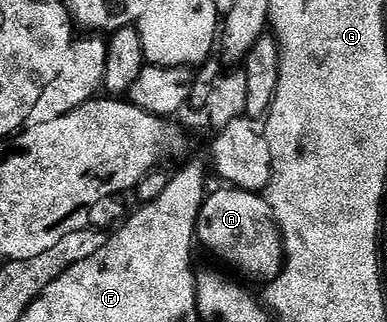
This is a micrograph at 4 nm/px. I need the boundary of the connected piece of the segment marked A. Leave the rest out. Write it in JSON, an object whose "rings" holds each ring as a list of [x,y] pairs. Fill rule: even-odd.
{"rings":[[[222,187],[206,198],[197,218],[196,240],[215,257],[247,275],[263,282],[274,279],[284,263],[281,231],[268,203],[256,192]]]}

